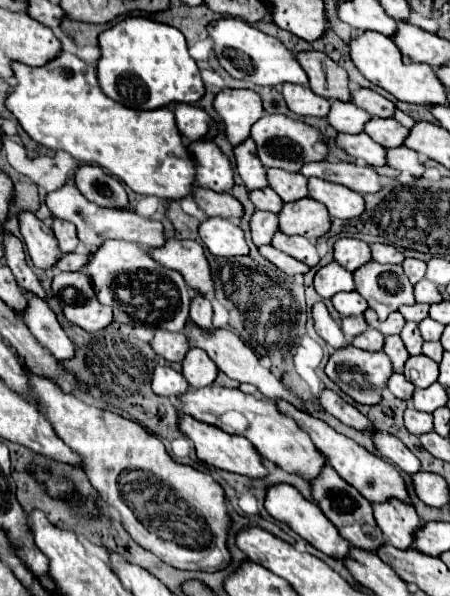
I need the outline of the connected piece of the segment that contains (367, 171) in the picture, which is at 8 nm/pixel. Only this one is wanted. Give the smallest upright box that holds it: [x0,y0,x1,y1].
[302,161,382,193]

